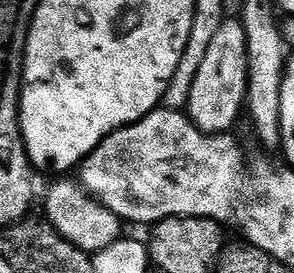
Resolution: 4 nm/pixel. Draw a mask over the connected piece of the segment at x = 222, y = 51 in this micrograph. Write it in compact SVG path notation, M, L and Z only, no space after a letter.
M227 17L217 29L197 70L185 108L187 115L205 133L230 132L245 109L248 86L247 35L238 18Z

